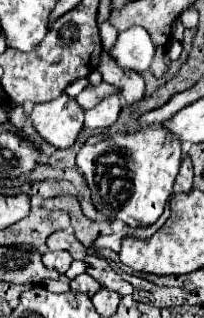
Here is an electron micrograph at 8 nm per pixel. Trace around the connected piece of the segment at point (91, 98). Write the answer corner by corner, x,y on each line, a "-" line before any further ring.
100,83
98,87
88,85
80,95
76,95
76,103
78,103
84,111
88,111
88,109
92,109
96,103
100,103
102,97
106,97
106,95
110,95
110,93
116,93
116,95
118,95
118,91
114,91
114,87
110,87
108,83

